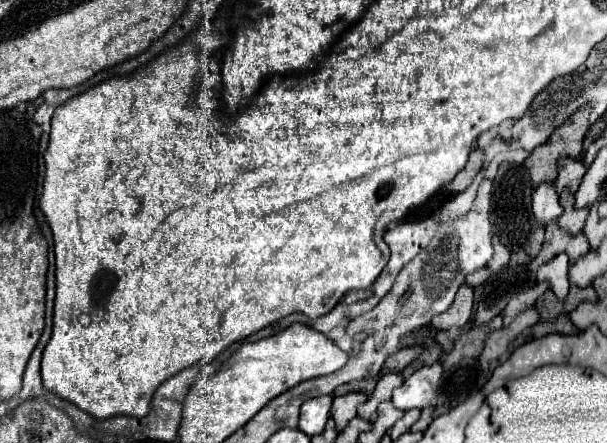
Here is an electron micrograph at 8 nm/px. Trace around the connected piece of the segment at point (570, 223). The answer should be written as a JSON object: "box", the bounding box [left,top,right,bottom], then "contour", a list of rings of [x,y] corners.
{"box":[557,194,587,234],"contour":[[[559,194],[559,202],[563,206],[563,216],[557,220],[561,230],[567,230],[569,234],[579,234],[583,230],[583,224],[587,220],[587,210],[575,210],[573,208],[573,194]]]}

